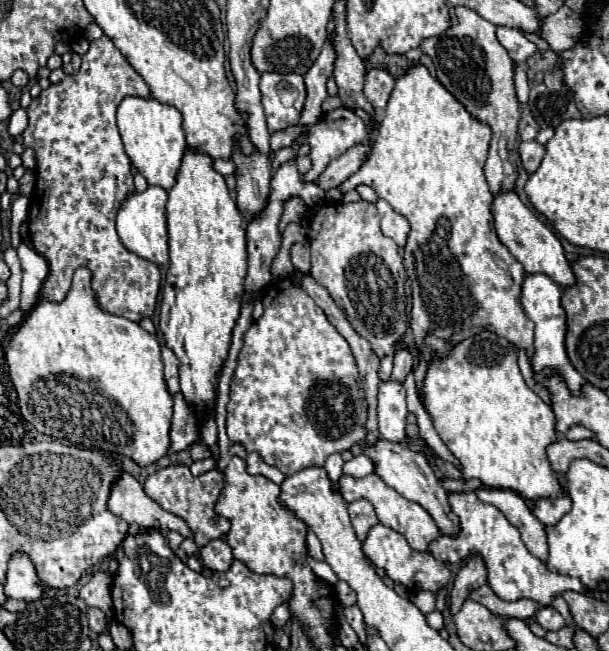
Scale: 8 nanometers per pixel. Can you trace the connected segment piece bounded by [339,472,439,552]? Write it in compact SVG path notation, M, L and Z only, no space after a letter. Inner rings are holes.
M375 472L369 474L369 476L363 476L363 478L353 478L349 474L343 474L341 480L339 480L339 490L341 490L341 496L347 500L347 502L355 502L355 500L369 500L377 512L377 518L383 526L387 528L393 528L397 530L399 534L405 536L405 540L411 544L411 548L419 550L419 552L425 552L427 550L427 544L431 540L435 540L439 536L439 528L435 524L435 520L429 516L427 510L423 510L417 502L411 502L407 498L403 498L401 494L397 494L393 488L389 488Z

